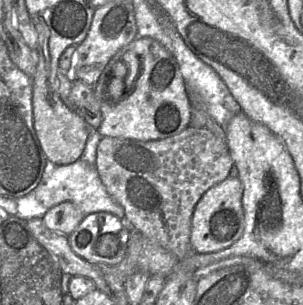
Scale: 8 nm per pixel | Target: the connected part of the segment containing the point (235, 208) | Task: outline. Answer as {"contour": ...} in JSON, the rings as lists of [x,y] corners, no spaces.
{"contour":[[[230,176],[204,193],[192,215],[190,243],[195,253],[222,251],[241,237],[244,230],[242,194],[243,187],[240,179]]]}

